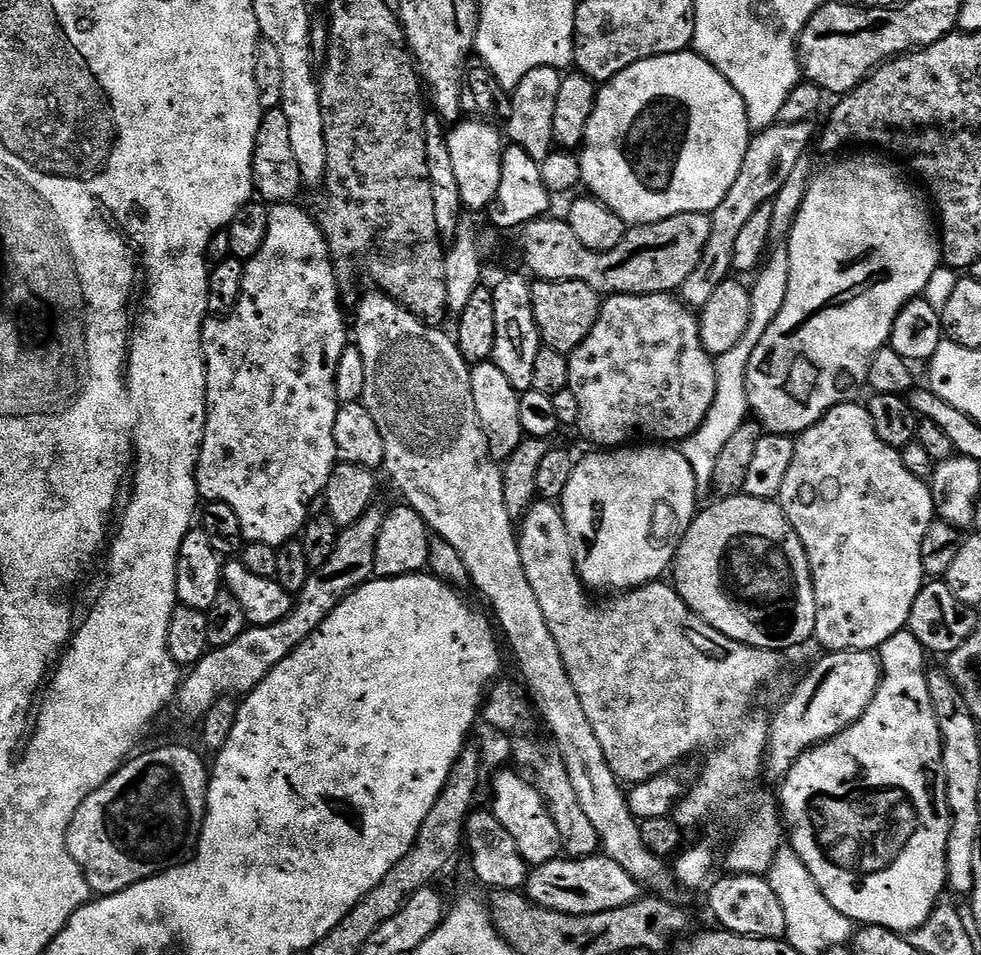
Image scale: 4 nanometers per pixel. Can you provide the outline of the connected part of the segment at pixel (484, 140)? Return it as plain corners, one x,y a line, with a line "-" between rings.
464,118
451,125
446,132
458,194
462,196
464,207
469,213
483,213
494,202
494,194
498,194
498,182
502,178
502,154
506,144
501,129
499,132
496,126
495,123
479,118

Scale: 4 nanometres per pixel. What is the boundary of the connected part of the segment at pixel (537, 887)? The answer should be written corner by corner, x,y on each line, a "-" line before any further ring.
603,854
582,859
557,858
535,865
528,874
525,895
534,903
558,913
585,916
614,910
640,898
641,885
619,866
618,862

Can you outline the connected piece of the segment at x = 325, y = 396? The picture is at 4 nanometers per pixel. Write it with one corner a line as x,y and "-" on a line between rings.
299,203
290,204
273,204
268,210
268,229
266,230
266,242
262,242
262,250
258,250
258,254
254,254
252,260
247,261
244,266
244,277
242,278
242,294
238,298
238,306
234,306
234,310
229,316
221,316
219,318
205,319
202,330
200,331
200,351
204,354
204,373
206,374
206,422
204,423
204,437
200,443
200,456
196,459
196,491
205,501
217,500
226,506
230,506
230,510
234,510
234,514
238,514
238,522
240,523
240,535
248,542
262,542
271,548
279,548
280,545
288,543
289,540
299,537
301,528
304,527
305,520
308,519
307,504
316,496
323,493
325,486
333,468
336,467
338,461
336,459
336,450
334,448
334,418
336,417
336,409
338,401
336,399
336,391
334,390
334,378
338,368
338,358
342,358
345,348
350,344
350,328
344,325
344,312
340,309
340,288
336,285
338,281
338,273
334,267
334,261
328,251
328,241
324,238
321,225
312,221
312,216
304,208
299,208

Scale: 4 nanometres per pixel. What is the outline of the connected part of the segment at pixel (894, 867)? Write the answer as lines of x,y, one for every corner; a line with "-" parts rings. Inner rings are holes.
902,631
894,634
878,650
880,658
880,685
866,710
858,717
845,732
840,732
833,736
831,740
826,740
822,744
810,748
798,757
794,766
788,771
788,775
783,777
778,795
778,804
782,809
782,820
786,825
786,836
790,839
790,846
806,862
806,870
818,882
818,890
826,894
826,902
834,906
846,918
850,918
857,925
873,924
890,929
891,932
907,934
921,927
935,911
938,901
941,899
940,891
945,891
947,876
945,874
946,864
946,842
950,834
952,817
948,815
948,803
946,802
946,786
940,770
940,731
938,722
934,714
934,706
930,706
930,690
928,689
928,678
924,659
926,653
924,647
914,638
910,631

